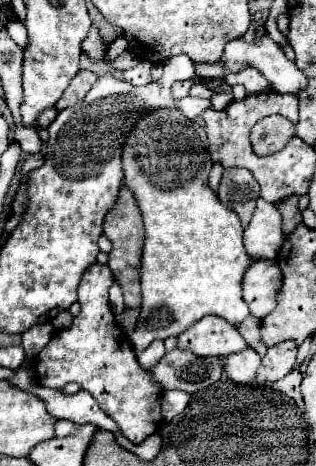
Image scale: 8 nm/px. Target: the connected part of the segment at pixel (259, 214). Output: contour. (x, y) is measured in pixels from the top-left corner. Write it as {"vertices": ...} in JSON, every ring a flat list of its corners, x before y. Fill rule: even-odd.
{"vertices":[[259,197,253,219,243,235,243,243,249,255,255,255,257,259,275,259,283,245,281,223,283,217,277,207]]}

